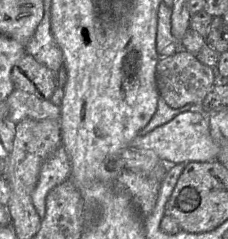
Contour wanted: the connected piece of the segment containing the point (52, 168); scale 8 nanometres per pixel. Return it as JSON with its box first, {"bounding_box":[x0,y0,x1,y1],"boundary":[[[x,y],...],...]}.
{"bounding_box":[32,146,70,221],"boundary":[[[60,146],[41,166],[37,185],[32,193],[33,206],[41,221],[46,214],[46,197],[57,185],[69,179],[70,161]]]}

